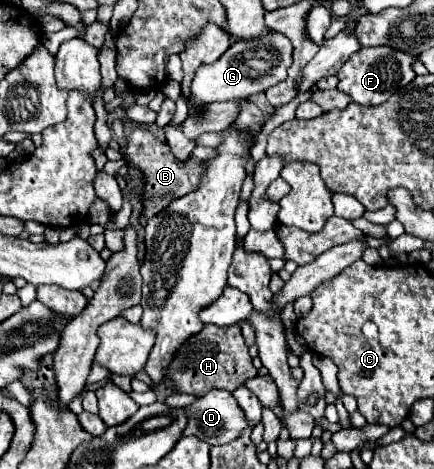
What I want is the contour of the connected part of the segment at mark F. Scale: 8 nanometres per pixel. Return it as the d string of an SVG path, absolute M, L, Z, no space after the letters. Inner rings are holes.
M379 46L379 48L363 48L359 54L353 54L345 66L337 72L339 84L337 88L353 98L357 104L383 104L389 96L393 96L399 88L407 86L413 78L415 72L411 70L411 62L417 60L417 56L403 54L401 50Z

